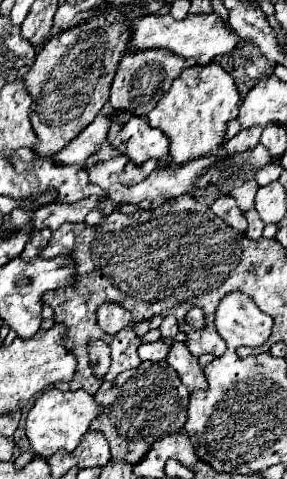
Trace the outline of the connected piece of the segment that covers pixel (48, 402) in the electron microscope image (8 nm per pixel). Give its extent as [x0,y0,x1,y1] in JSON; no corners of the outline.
[26,388,102,458]

